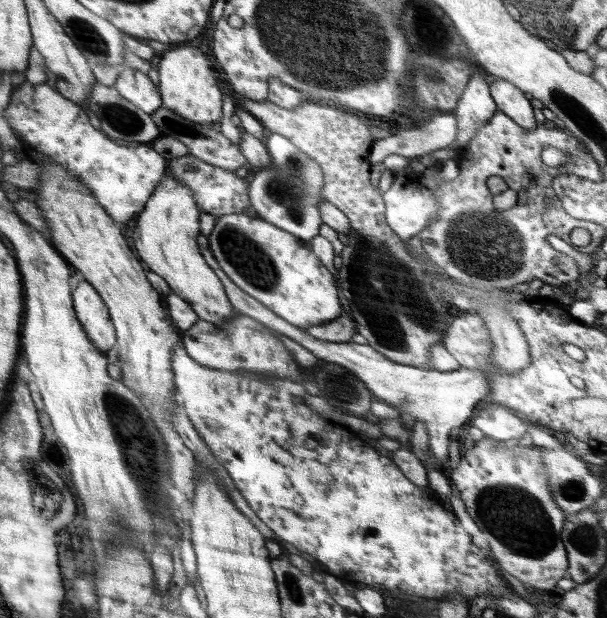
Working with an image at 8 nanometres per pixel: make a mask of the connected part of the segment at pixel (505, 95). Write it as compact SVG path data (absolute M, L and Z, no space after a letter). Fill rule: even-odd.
M490 78L490 94L495 101L497 109L510 117L517 125L525 129L538 127L533 106L527 99L524 91L509 83L506 79Z

